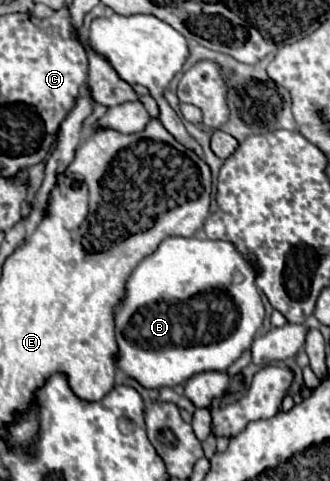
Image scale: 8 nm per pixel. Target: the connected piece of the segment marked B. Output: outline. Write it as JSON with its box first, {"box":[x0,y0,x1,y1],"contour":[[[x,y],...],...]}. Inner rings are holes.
{"box":[116,236,264,388],"contour":[[[194,236],[164,238],[156,252],[136,266],[128,278],[124,302],[116,310],[118,368],[138,380],[144,388],[178,386],[200,372],[224,372],[250,348],[256,330],[264,322],[264,304],[254,282],[256,270],[252,264],[254,262],[246,260],[244,254],[226,240],[198,240]],[[236,270],[242,270],[246,276],[242,284],[232,280]]]}

